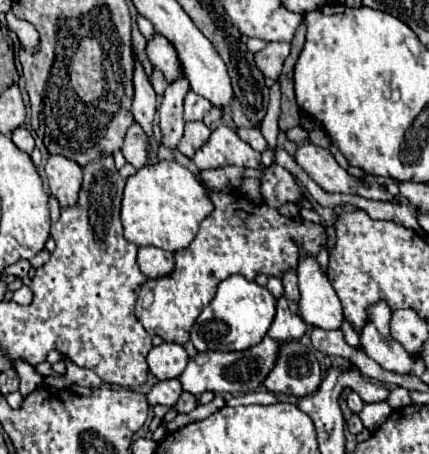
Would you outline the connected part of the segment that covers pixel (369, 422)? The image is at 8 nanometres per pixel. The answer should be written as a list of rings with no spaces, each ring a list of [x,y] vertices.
[[[387,402],[373,404],[365,403],[363,410],[358,415],[361,418],[364,427],[371,432],[375,432],[375,430],[387,420],[392,412],[393,409]]]

